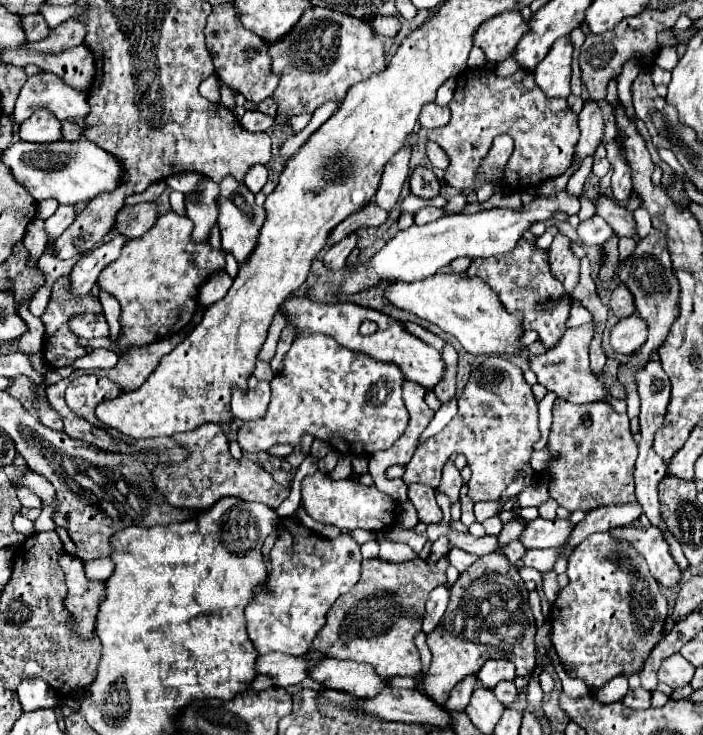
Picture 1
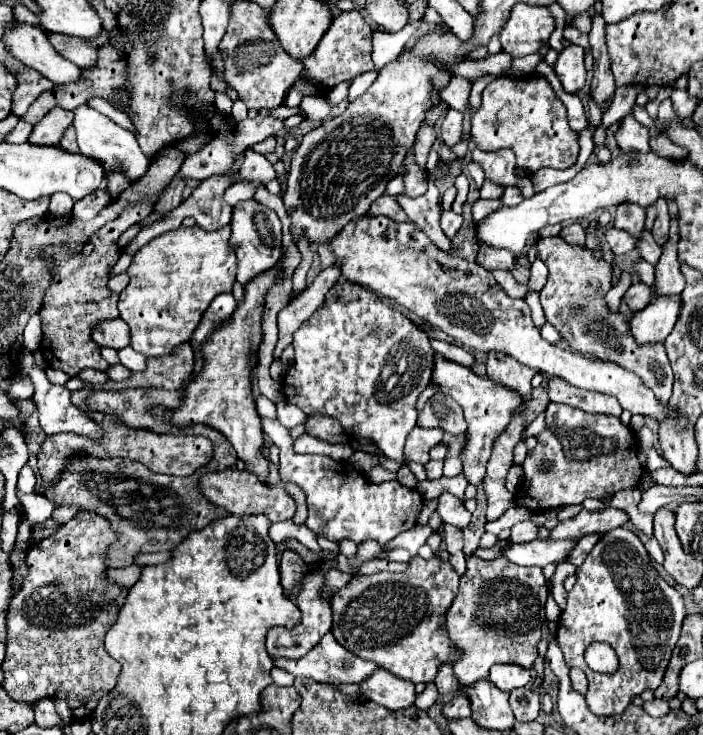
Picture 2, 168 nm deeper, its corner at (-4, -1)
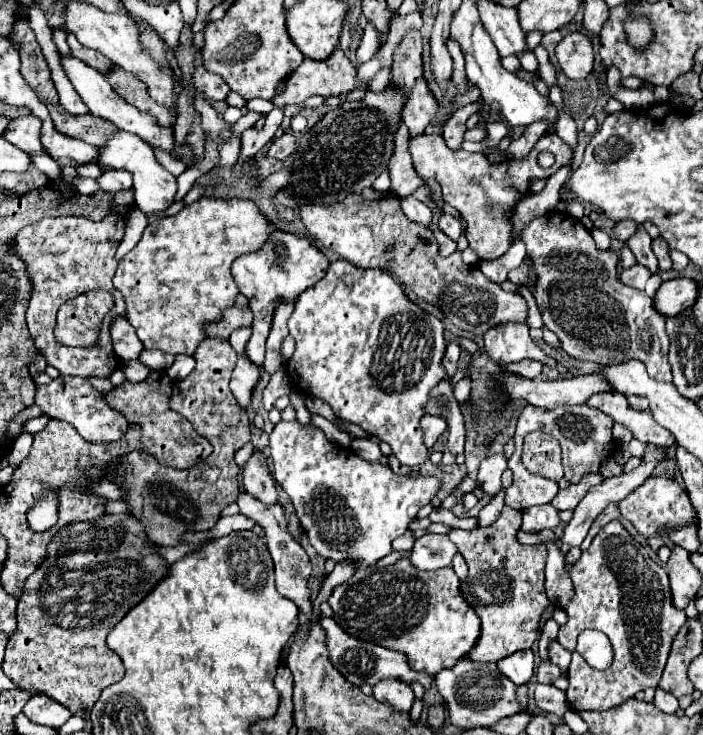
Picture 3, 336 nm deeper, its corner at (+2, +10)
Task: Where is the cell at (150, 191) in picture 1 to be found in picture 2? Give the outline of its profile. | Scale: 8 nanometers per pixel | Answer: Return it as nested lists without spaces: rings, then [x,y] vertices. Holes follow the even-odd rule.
[[[141,198],[135,204],[129,204],[113,222],[99,228],[89,242],[95,246],[95,250],[89,256],[73,254],[67,248],[61,246],[47,246],[45,254],[49,260],[55,262],[53,270],[53,284],[47,290],[47,296],[43,298],[43,306],[39,310],[41,324],[43,324],[43,344],[39,346],[45,362],[51,368],[59,368],[71,378],[77,376],[83,368],[95,368],[95,370],[107,370],[107,362],[99,354],[99,346],[91,340],[91,328],[99,320],[111,320],[117,318],[117,296],[107,288],[107,274],[111,266],[119,260],[121,248],[115,246],[117,238],[133,224],[139,224],[143,218],[147,218],[153,212],[151,200]]]

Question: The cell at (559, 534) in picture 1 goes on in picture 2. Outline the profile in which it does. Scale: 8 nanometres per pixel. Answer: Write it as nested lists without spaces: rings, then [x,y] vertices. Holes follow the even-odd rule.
[[[607,508],[603,512],[587,512],[581,510],[575,518],[559,522],[551,532],[551,540],[581,540],[587,534],[605,534],[611,528],[623,526],[629,520],[629,516],[621,510]]]

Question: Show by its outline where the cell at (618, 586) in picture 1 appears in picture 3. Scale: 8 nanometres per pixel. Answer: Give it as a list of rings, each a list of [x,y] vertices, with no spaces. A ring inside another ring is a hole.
[[[611,521],[595,535],[591,547],[587,551],[583,551],[581,559],[573,565],[569,575],[575,585],[575,595],[569,601],[569,605],[565,607],[569,621],[559,629],[559,643],[565,649],[573,651],[573,661],[567,669],[567,677],[569,677],[567,699],[569,699],[571,709],[605,711],[605,709],[625,703],[637,691],[643,691],[647,687],[655,689],[661,681],[661,675],[663,675],[663,669],[665,669],[665,663],[667,663],[667,657],[671,651],[671,643],[673,643],[677,631],[681,629],[681,625],[687,621],[685,611],[675,609],[671,603],[669,577],[667,577],[665,569],[649,557],[647,549],[643,545],[639,545],[619,521]],[[583,629],[597,629],[609,637],[615,655],[613,655],[611,667],[607,667],[605,671],[597,671],[591,665],[587,665],[587,661],[575,651],[577,637]]]

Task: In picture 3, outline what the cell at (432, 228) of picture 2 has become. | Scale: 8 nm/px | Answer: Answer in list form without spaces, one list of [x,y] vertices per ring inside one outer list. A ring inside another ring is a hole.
[[[437,229],[433,235],[435,235],[437,243],[439,243],[439,251],[441,251],[441,257],[449,257],[451,253],[455,253],[455,249],[457,249],[457,243],[455,243],[455,241],[451,241],[449,237],[445,237],[445,233],[441,233],[439,229]]]

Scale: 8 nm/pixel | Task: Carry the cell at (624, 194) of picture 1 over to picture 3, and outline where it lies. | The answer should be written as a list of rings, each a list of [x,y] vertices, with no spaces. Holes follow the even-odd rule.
[[[637,229],[637,233],[627,241],[627,245],[631,247],[633,255],[637,257],[637,263],[641,263],[643,267],[647,267],[651,273],[657,271],[657,257],[651,249],[651,237],[647,235],[645,229]]]

